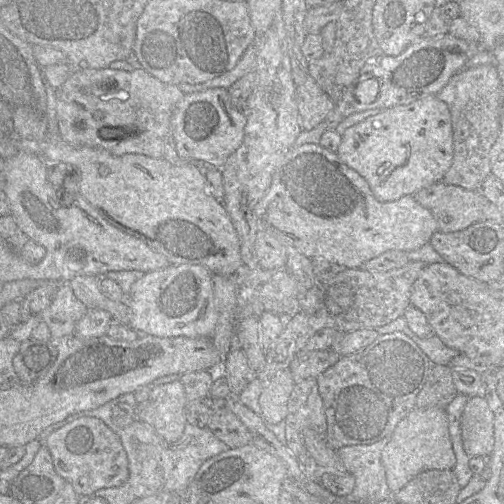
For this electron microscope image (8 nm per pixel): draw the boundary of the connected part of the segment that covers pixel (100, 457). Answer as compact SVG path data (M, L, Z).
M79 417L52 432L44 445L48 448L56 473L69 482L79 496L102 488L120 487L129 478L129 462L120 437L95 417Z

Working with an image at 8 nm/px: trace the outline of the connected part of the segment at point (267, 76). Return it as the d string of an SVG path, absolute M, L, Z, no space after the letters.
M282 9L264 35L257 38L256 34L255 45L258 47L257 85L242 111L246 117L244 139L241 146L231 154L222 167L223 204L239 236L243 265L249 269L260 267L254 247L258 231L254 208L269 190L273 174L283 158L295 146L295 141L303 130L297 107L296 85L292 78L288 34Z

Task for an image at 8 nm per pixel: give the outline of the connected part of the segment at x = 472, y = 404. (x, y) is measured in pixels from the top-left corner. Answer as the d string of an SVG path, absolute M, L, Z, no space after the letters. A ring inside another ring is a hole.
M483 396L469 398L461 416L464 451L472 457L488 458L494 447L494 415Z

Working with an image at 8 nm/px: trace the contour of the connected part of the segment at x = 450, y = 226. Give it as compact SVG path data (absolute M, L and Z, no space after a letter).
M444 182L434 183L414 195L434 215L438 231L452 233L481 221L489 200L479 191L469 191Z

